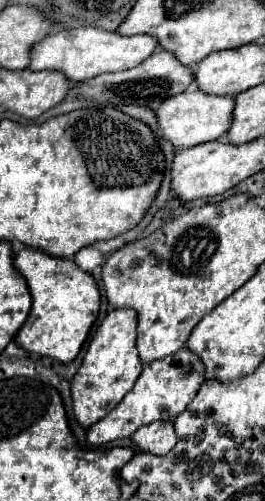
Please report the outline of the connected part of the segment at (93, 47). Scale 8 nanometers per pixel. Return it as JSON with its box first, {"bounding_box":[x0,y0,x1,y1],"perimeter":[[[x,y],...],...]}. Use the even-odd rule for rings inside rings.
{"bounding_box":[29,27,157,81],"perimeter":[[[77,27],[77,29],[61,29],[57,35],[47,35],[43,41],[37,41],[29,49],[29,69],[43,71],[53,69],[61,71],[69,81],[87,81],[101,73],[125,71],[139,65],[145,57],[149,57],[157,49],[157,41],[147,35],[131,35],[123,37],[113,31],[101,31],[95,27]]]}

